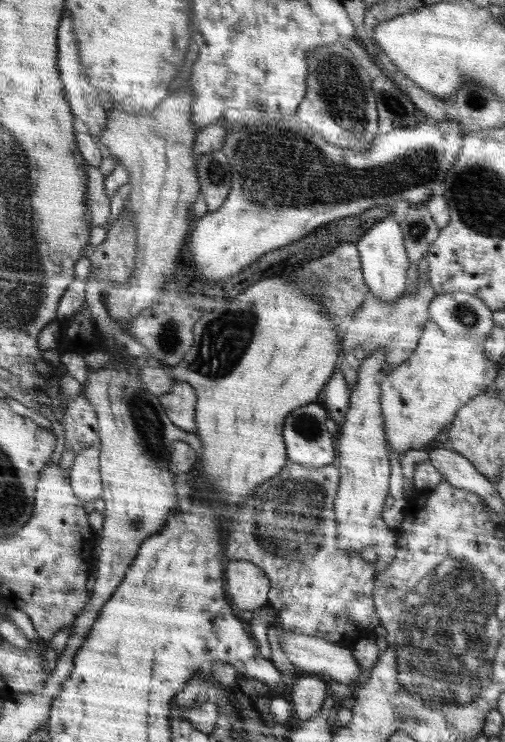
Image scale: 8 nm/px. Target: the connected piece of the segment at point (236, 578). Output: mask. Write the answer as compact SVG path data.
M233 560L227 563L224 582L230 604L235 609L242 610L242 614L249 614L268 604L270 580L263 570L253 562Z

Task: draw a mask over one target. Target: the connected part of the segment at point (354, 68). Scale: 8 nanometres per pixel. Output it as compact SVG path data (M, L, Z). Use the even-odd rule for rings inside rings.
M340 43L318 47L305 59L308 67L306 94L294 117L298 116L300 122L318 132L322 140L332 146L359 153L370 150L379 135L378 108L370 88L370 75L360 67L356 56Z

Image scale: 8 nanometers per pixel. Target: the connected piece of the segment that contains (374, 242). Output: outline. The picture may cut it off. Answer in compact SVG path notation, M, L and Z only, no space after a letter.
M388 215L367 230L363 238L360 238L360 242L355 245L360 255L363 279L369 286L370 294L384 302L400 298L408 288L407 268L411 262L404 249L402 237L400 222L394 215Z

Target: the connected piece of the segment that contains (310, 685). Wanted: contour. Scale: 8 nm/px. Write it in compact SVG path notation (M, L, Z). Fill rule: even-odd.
M318 675L302 676L292 680L293 688L290 692L292 714L302 722L308 722L324 706L328 688L323 677Z

